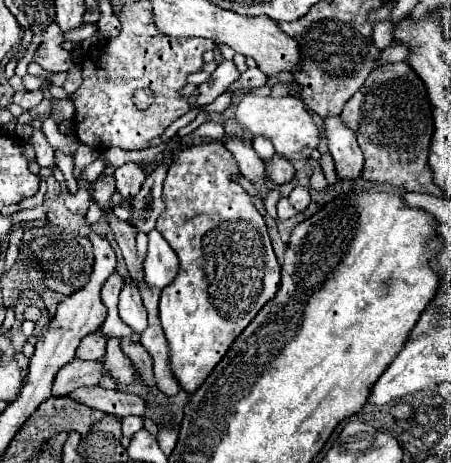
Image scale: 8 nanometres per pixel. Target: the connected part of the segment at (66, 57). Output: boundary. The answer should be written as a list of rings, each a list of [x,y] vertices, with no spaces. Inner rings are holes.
[[[51,23],[51,27],[43,35],[43,43],[39,45],[37,53],[33,55],[33,61],[41,65],[47,73],[59,73],[59,71],[69,71],[73,61],[71,55],[63,49],[63,35],[57,23]]]

